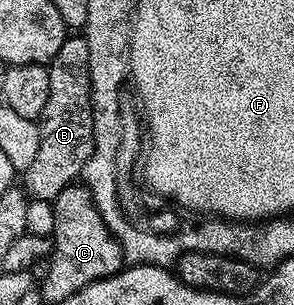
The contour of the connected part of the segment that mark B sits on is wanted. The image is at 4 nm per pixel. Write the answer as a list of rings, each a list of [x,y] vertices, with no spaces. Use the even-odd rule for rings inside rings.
[[[82,35],[65,36],[58,55],[48,65],[50,96],[38,122],[41,142],[30,167],[22,173],[22,188],[34,201],[52,201],[65,187],[79,178],[86,159],[94,147],[94,123],[91,119],[92,84],[90,83],[90,51]]]

